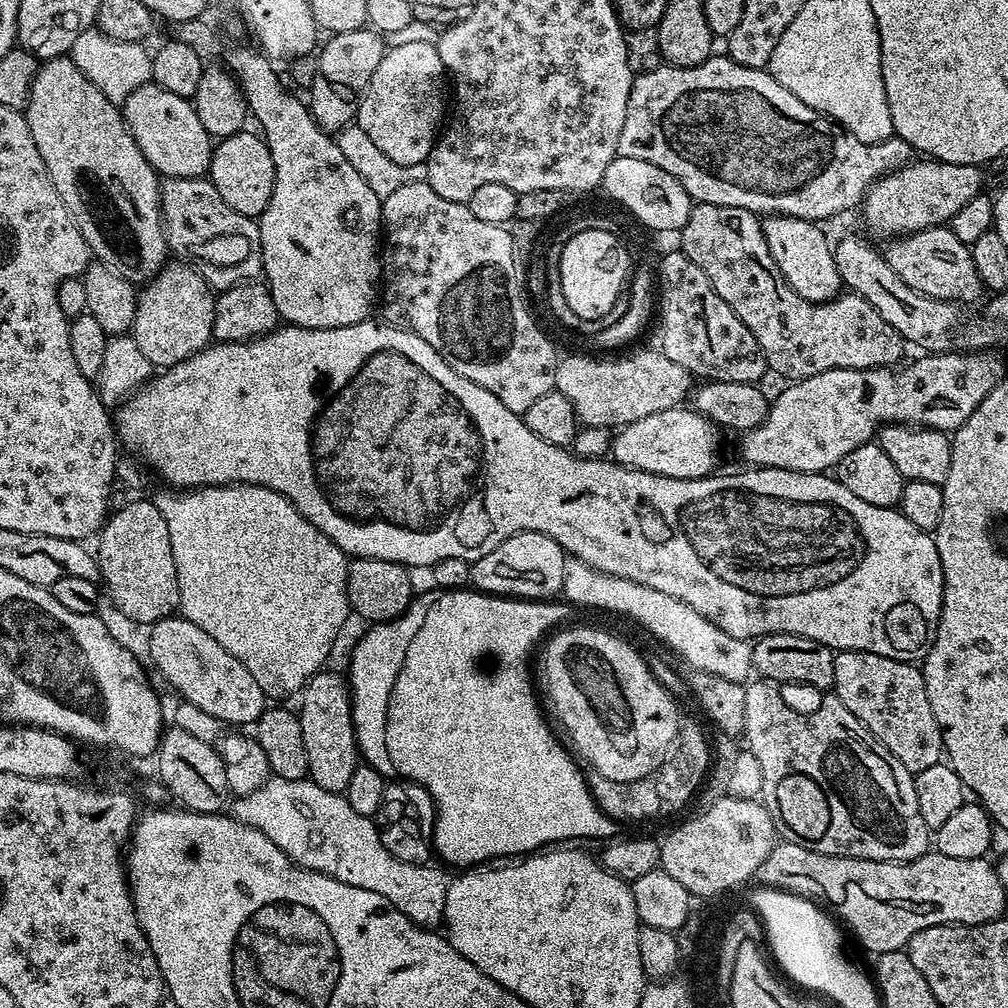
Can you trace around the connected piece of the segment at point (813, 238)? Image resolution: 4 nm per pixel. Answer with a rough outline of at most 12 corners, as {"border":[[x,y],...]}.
{"border":[[764,216],[770,258],[798,295],[841,295],[834,248],[819,223]]}

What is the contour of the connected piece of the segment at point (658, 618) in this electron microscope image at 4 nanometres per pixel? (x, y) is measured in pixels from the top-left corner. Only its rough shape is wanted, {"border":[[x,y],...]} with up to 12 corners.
{"border":[[564,562],[565,601],[637,620],[689,669],[741,685],[752,644],[662,590]]}

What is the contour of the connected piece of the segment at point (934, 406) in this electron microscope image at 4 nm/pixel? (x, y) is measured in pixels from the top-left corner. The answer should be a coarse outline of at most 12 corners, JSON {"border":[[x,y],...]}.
{"border":[[992,350],[789,383],[745,465],[819,472],[885,424],[955,433],[1006,374]]}

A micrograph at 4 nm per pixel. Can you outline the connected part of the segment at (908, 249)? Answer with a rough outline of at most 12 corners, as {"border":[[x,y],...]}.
{"border":[[951,227],[886,251],[910,290],[967,306],[982,293],[971,247]]}

